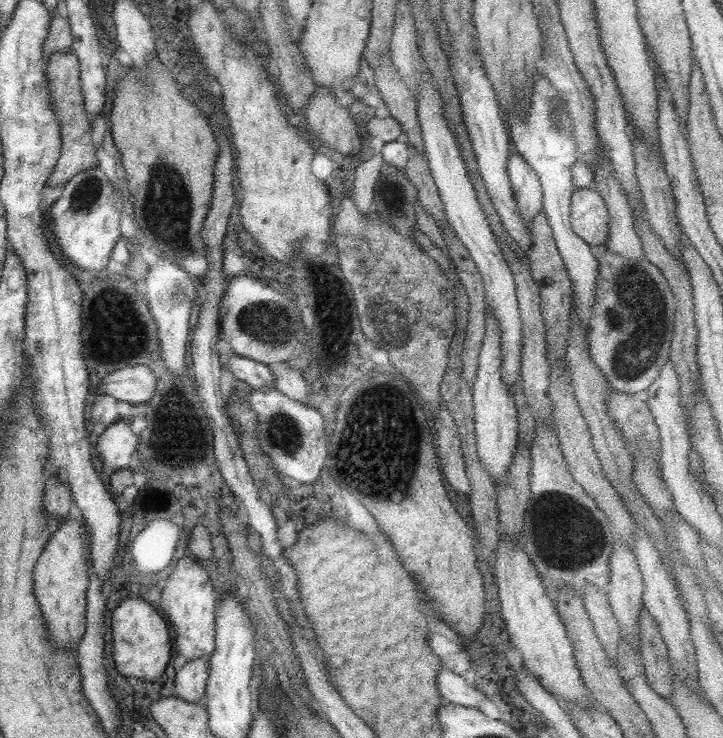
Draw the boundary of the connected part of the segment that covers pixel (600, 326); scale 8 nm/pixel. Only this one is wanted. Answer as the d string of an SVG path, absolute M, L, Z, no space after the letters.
M606 252L597 256L597 281L586 342L590 361L603 373L607 386L632 395L654 383L659 370L668 361L675 301L659 270L642 260L625 260Z

